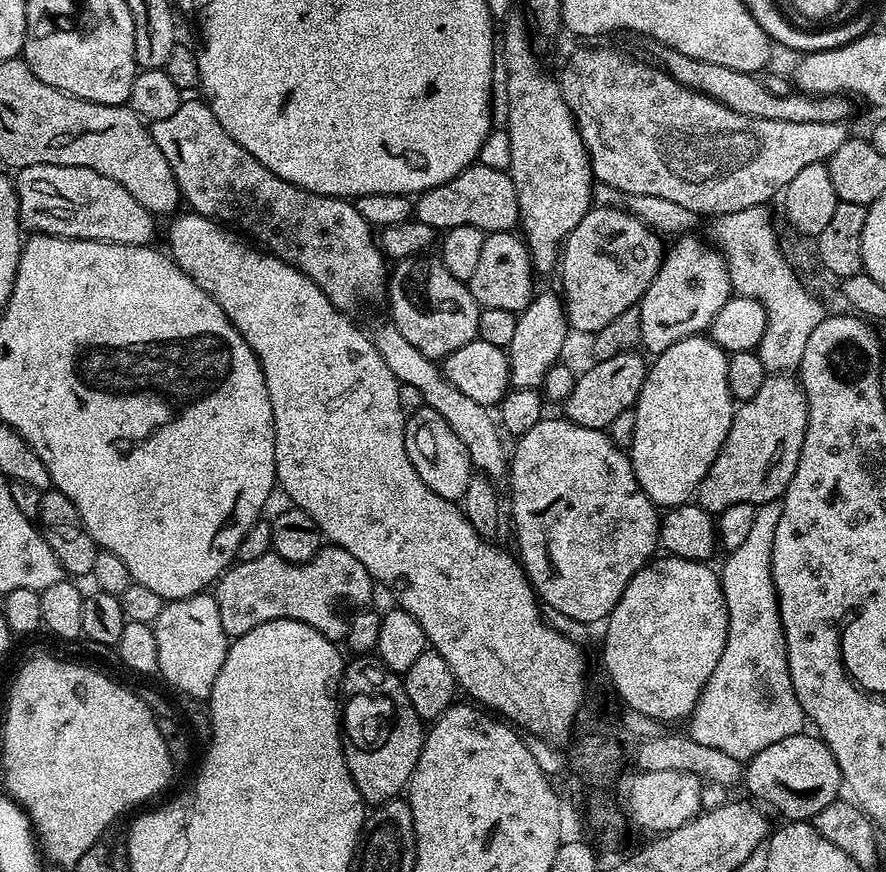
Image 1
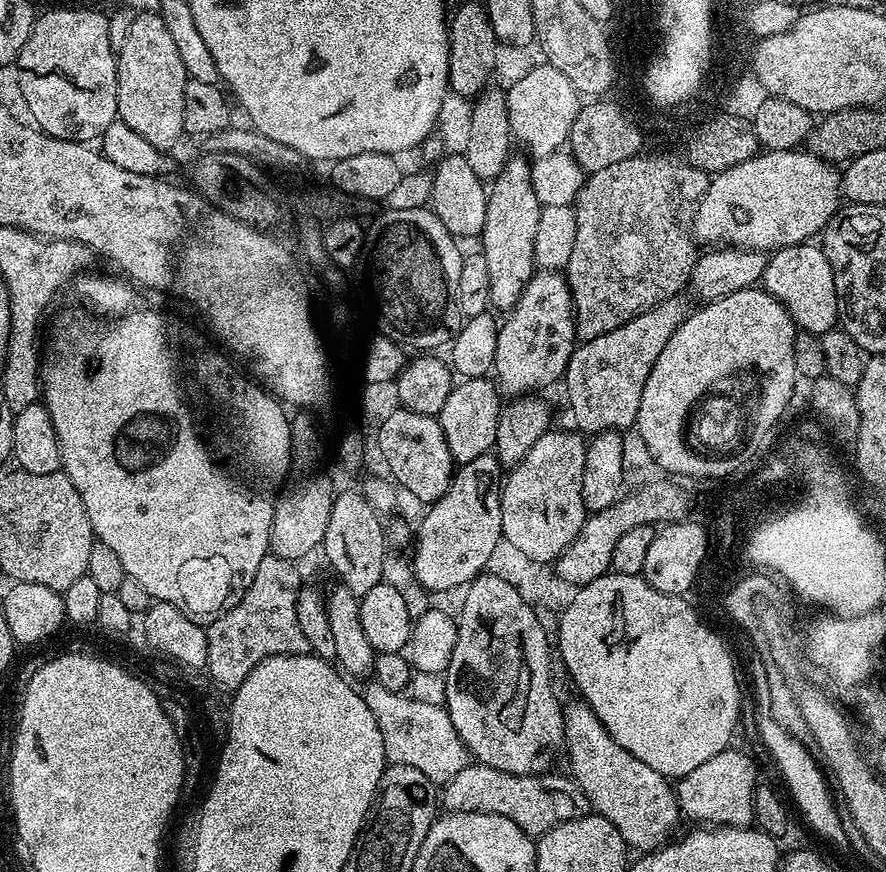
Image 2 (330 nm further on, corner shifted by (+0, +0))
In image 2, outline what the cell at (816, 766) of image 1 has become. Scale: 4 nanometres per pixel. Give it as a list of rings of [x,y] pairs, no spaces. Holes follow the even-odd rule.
[[[725,750],[714,754],[710,762],[698,766],[698,770],[690,770],[690,774],[679,777],[675,781],[674,791],[680,811],[692,822],[703,822],[708,826],[721,828],[746,828],[754,820],[754,798],[758,781],[756,768],[748,756],[740,752]]]

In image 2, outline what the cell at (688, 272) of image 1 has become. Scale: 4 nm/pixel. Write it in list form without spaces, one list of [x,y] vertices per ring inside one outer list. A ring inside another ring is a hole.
[[[764,150],[754,158],[727,168],[724,172],[717,172],[711,177],[707,190],[695,205],[690,228],[701,245],[708,244],[704,246],[756,248],[759,252],[771,253],[778,248],[789,248],[811,241],[815,232],[816,235],[823,233],[824,227],[836,215],[841,204],[842,176],[829,161],[819,160],[807,150]]]

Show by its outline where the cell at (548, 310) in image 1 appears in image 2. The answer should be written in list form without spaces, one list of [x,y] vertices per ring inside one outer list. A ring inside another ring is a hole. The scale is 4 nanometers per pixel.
[[[464,378],[453,387],[438,419],[444,431],[446,446],[450,446],[450,454],[457,465],[474,462],[474,458],[487,456],[495,449],[501,411],[502,393],[495,379]]]

